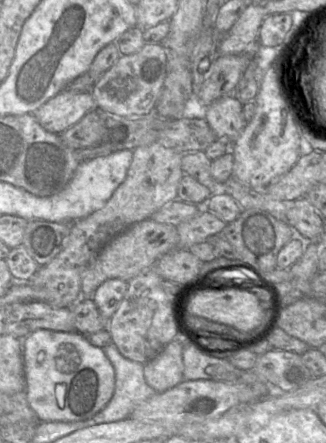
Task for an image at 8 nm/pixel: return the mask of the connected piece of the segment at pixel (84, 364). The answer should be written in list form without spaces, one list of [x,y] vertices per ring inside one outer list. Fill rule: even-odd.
[[[39,329],[22,339],[25,392],[29,407],[41,422],[78,422],[92,418],[111,400],[115,389],[115,373],[104,351],[93,346],[78,332]]]

